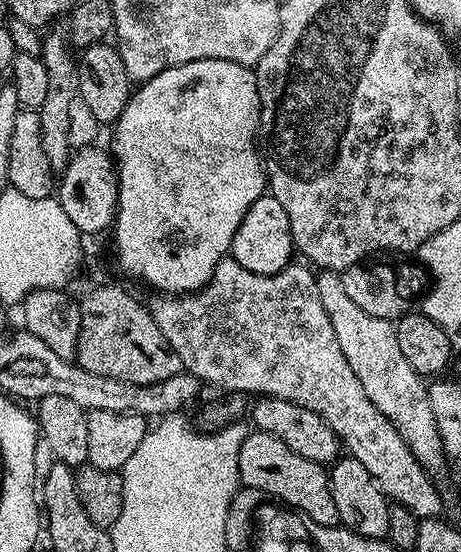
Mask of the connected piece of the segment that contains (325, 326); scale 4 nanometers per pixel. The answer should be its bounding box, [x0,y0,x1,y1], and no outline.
[149,256,443,520]

